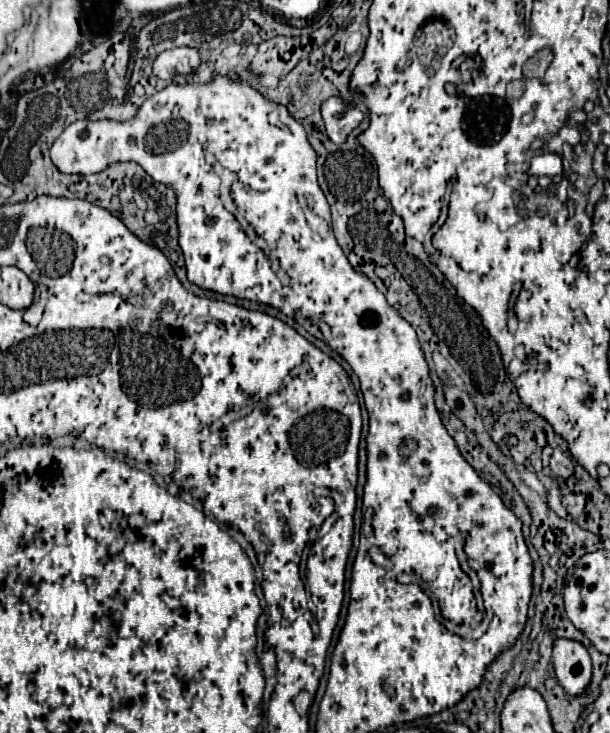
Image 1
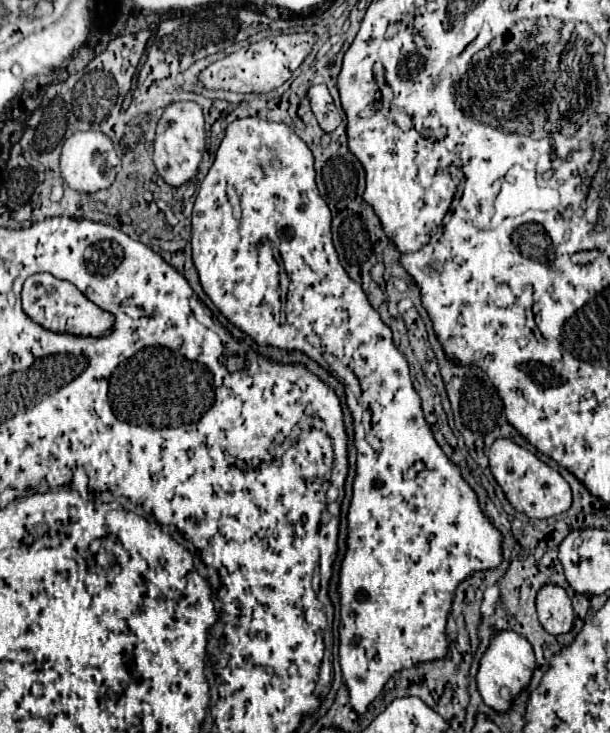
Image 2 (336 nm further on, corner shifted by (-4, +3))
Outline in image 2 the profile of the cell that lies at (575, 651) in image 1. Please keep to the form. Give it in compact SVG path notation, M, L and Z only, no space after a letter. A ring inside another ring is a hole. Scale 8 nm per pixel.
M543 585L537 593L537 613L539 623L551 635L561 635L573 627L573 609L571 599L565 589L559 585Z

